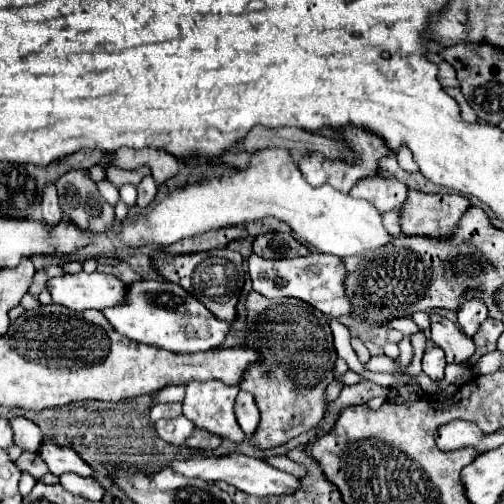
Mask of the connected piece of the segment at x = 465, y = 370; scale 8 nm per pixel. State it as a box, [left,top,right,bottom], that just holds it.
[443,366,473,386]

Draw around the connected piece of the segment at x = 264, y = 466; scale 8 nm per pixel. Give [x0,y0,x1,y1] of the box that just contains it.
[169,454,301,496]

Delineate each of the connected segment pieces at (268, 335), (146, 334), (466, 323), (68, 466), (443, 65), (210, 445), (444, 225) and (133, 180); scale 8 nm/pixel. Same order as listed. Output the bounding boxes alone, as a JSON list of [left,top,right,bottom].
[[239,292,337,450],[103,280,231,352],[457,298,487,338],[41,440,91,476],[437,62,459,86],[183,428,221,450],[401,190,471,236],[107,166,151,188]]

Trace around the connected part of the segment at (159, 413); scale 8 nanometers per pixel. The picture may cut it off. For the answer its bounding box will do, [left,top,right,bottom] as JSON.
[151,402,182,422]

